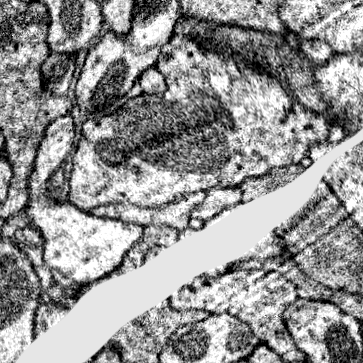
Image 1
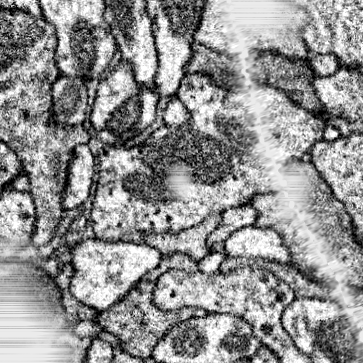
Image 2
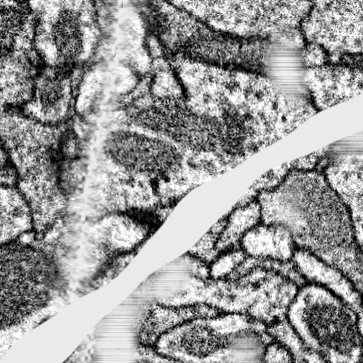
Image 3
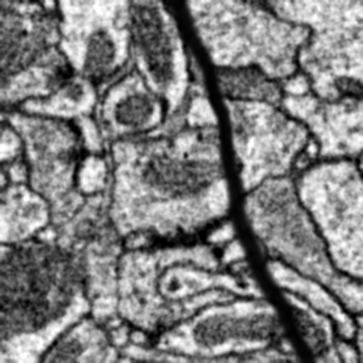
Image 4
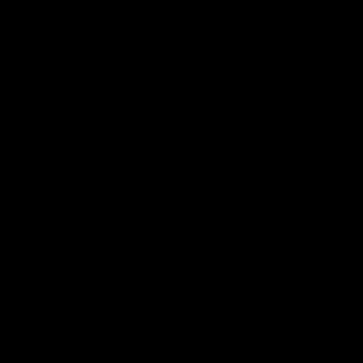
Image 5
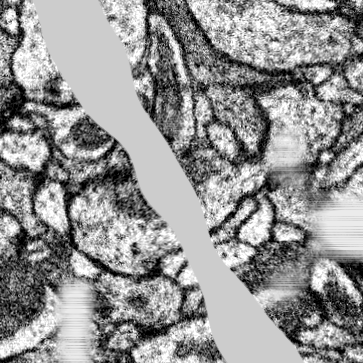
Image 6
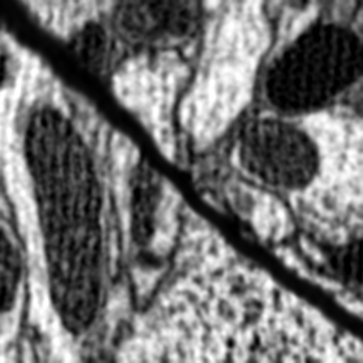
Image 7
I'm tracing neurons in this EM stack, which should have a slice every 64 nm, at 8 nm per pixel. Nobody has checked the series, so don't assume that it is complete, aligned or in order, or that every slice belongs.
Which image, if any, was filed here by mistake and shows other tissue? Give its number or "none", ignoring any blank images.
7

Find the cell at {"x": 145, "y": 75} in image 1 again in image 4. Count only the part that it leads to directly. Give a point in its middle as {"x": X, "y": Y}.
{"x": 201, "y": 113}

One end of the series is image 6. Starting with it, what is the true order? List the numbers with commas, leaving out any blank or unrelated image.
6, 4, 3, 2, 1

